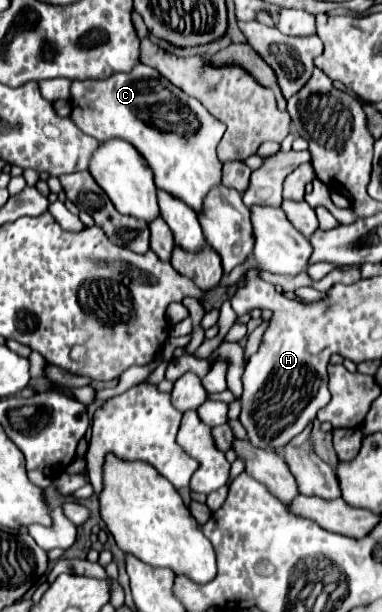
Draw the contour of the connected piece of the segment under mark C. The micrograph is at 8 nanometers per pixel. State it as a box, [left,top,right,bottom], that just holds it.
[72,64,224,212]

